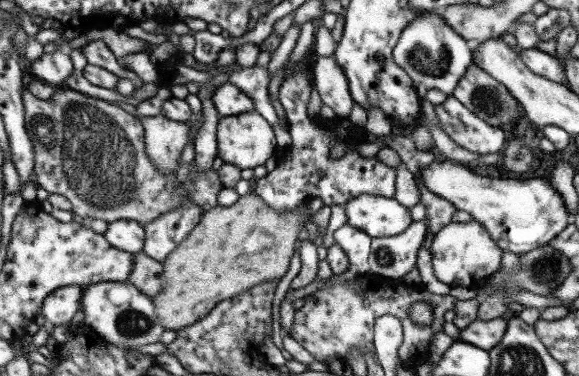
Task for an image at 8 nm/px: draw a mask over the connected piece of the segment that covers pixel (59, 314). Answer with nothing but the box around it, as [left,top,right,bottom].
[38,285,83,325]

